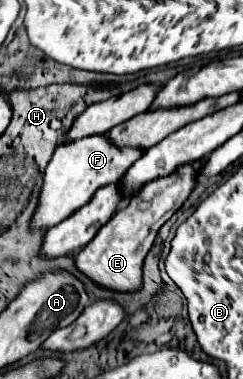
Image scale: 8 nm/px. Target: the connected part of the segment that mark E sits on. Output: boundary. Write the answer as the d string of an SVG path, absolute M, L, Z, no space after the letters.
M202 160L194 162L194 166L182 166L182 170L174 170L170 178L158 178L158 182L148 182L142 186L142 190L138 190L138 198L128 198L126 204L110 218L110 222L98 230L96 238L76 256L78 270L104 288L118 292L138 290L142 286L142 262L150 252L160 226L170 220L172 214L188 200L198 184L198 174L204 164L206 162Z

